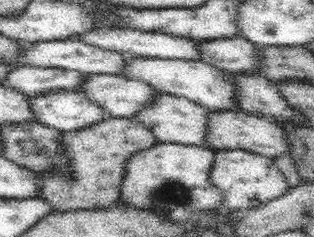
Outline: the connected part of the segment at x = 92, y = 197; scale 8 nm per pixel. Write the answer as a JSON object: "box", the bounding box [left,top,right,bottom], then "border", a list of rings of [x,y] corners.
{"box":[36,116,160,211],"border":[[[111,116],[104,120],[97,125],[63,134],[64,149],[72,171],[68,180],[65,176],[53,172],[37,173],[36,176],[42,179],[41,198],[52,205],[53,211],[97,209],[118,204],[126,176],[126,161],[136,153],[160,143],[147,126],[134,118]]]}

